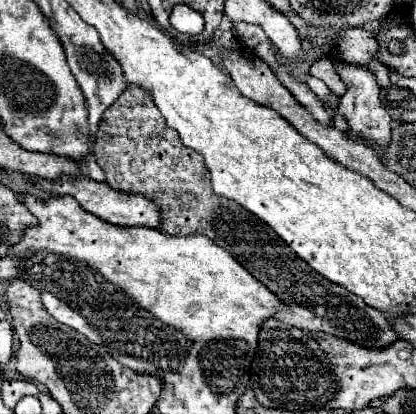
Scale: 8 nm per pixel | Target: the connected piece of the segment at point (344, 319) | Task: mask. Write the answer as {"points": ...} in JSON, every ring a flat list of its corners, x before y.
{"points":[[132,84,128,92,104,112,96,132,94,158,114,190,142,194,160,208,162,232,178,236,206,234,228,250,254,278,288,304,288,312,276,314,280,322,306,332,332,334,364,348,388,348,400,338,384,312,368,308,364,300,352,296,346,288,312,272,312,268,308,268,308,264,304,264,268,224,240,204,216,196,204,158,180,144,176,130,166,124,152,96,142,86]]}

